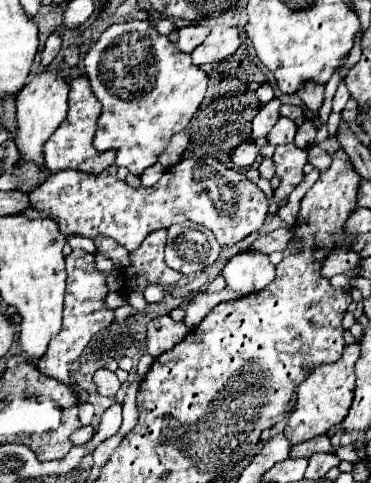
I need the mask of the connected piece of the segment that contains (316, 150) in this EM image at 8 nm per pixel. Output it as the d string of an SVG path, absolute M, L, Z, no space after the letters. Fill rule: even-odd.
M313 146L308 150L308 163L312 164L321 173L328 169L331 161L331 156L319 146Z

